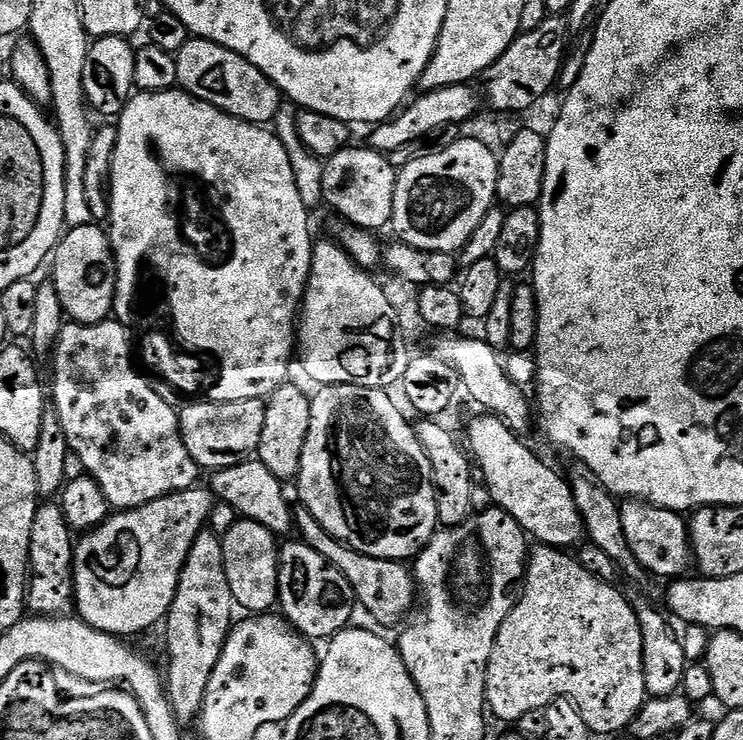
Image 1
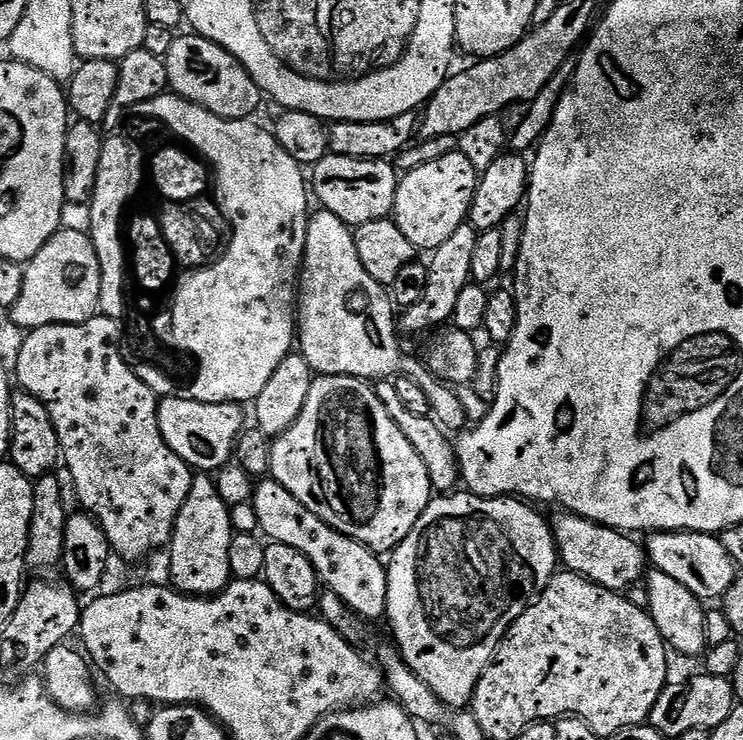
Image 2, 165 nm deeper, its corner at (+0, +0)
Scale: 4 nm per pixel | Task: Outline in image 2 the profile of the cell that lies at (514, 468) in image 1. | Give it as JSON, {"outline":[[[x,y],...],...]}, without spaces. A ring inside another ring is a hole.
{"outline":[[[561,511],[560,516],[551,517],[552,533],[556,539],[558,560],[567,571],[585,576],[590,582],[600,587],[618,592],[627,593],[628,589],[637,587],[646,576],[646,552],[643,547],[635,544],[631,535],[607,528],[575,516],[573,512]]]}

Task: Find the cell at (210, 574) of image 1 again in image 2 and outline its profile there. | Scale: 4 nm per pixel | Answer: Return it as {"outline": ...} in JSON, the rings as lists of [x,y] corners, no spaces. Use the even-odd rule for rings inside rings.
{"outline":[[[208,474],[193,475],[190,494],[186,502],[182,502],[182,510],[178,510],[178,518],[174,522],[170,549],[172,553],[168,556],[168,572],[172,575],[171,587],[178,592],[183,592],[186,596],[216,596],[227,588],[233,579],[230,570],[230,542],[234,533],[230,522],[230,507],[219,496],[219,486],[217,481]]]}

